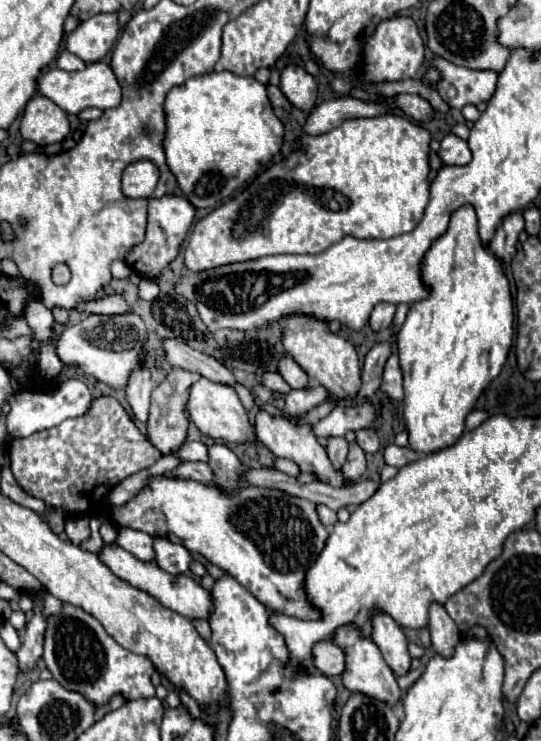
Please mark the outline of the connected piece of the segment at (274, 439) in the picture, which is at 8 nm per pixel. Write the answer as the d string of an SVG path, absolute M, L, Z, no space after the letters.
M259 411L257 413L257 423L255 423L255 431L257 431L257 439L261 443L265 443L275 457L285 457L295 461L303 473L313 473L321 483L329 483L333 487L349 487L353 483L343 483L343 471L335 469L333 463L327 457L327 451L317 443L317 437L313 435L313 429L303 425L297 427L293 423L289 423L287 417L281 415L271 415L267 411Z

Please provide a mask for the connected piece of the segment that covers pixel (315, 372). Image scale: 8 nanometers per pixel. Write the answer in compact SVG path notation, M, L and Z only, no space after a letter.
M287 315L283 323L283 347L301 365L301 369L317 383L321 383L331 395L339 399L353 399L359 391L359 361L353 345L331 333L323 319L311 319L311 315Z

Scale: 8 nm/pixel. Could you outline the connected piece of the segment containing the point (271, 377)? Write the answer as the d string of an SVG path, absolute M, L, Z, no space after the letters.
M265 371L265 373L261 375L261 383L263 383L267 389L271 389L271 391L279 391L279 393L289 393L289 391L291 391L291 387L283 381L283 377L281 377L279 373Z

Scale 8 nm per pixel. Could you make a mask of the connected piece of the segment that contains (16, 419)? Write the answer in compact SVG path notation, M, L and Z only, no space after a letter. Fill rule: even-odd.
M69 379L65 383L59 385L59 389L55 389L55 393L43 393L43 391L17 391L11 395L9 399L9 413L7 413L7 437L5 441L9 443L11 439L19 439L19 437L27 437L45 429L51 429L53 425L59 425L61 421L69 419L69 417L79 417L85 415L91 407L91 393L87 389L87 385L79 379Z

